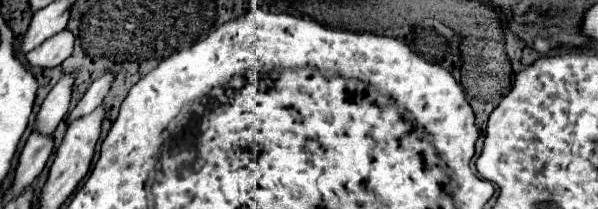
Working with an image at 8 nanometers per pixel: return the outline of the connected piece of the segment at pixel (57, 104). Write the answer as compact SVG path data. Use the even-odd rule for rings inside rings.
M76 72L62 74L58 84L46 96L46 100L36 116L36 130L40 130L42 134L52 134L56 130L56 126L66 118L68 106L72 100L74 78L76 78Z

